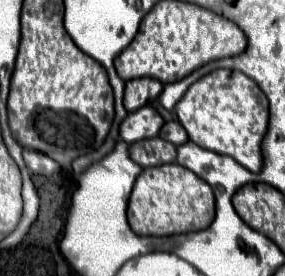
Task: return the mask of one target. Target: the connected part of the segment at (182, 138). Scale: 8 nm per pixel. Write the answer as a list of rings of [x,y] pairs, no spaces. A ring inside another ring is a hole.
[[[167,122],[167,124],[161,128],[159,136],[161,136],[163,140],[169,140],[169,142],[173,142],[175,146],[179,146],[179,144],[185,144],[185,142],[189,140],[189,136],[187,136],[185,128],[183,128],[179,122]]]

